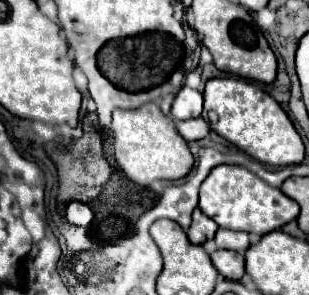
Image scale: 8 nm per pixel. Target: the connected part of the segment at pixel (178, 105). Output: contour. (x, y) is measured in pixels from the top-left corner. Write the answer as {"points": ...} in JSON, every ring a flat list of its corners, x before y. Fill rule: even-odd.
{"points":[[182,87,172,103,172,117,178,120,200,117,202,113,202,93,190,87]]}

